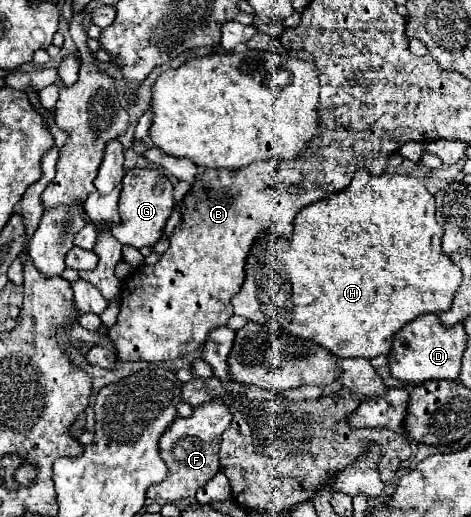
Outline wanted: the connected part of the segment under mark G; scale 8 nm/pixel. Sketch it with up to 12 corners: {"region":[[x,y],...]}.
{"region":[[159,169],[123,177],[121,223],[111,233],[135,249],[163,237],[173,185]]}

